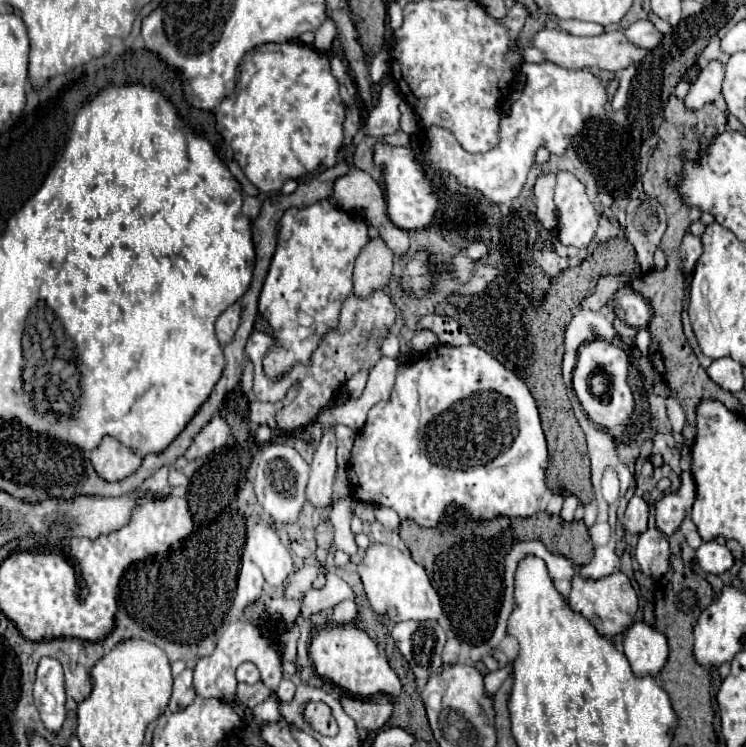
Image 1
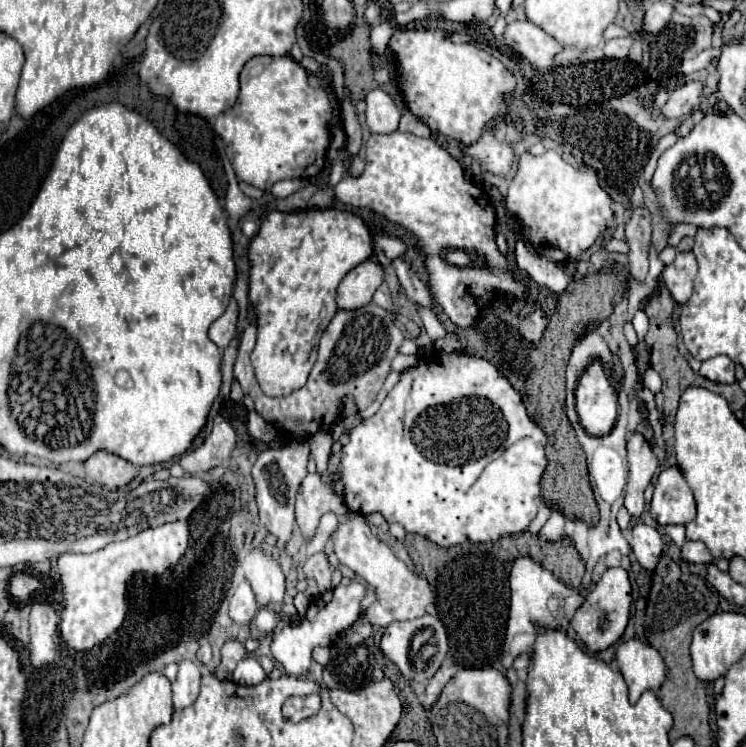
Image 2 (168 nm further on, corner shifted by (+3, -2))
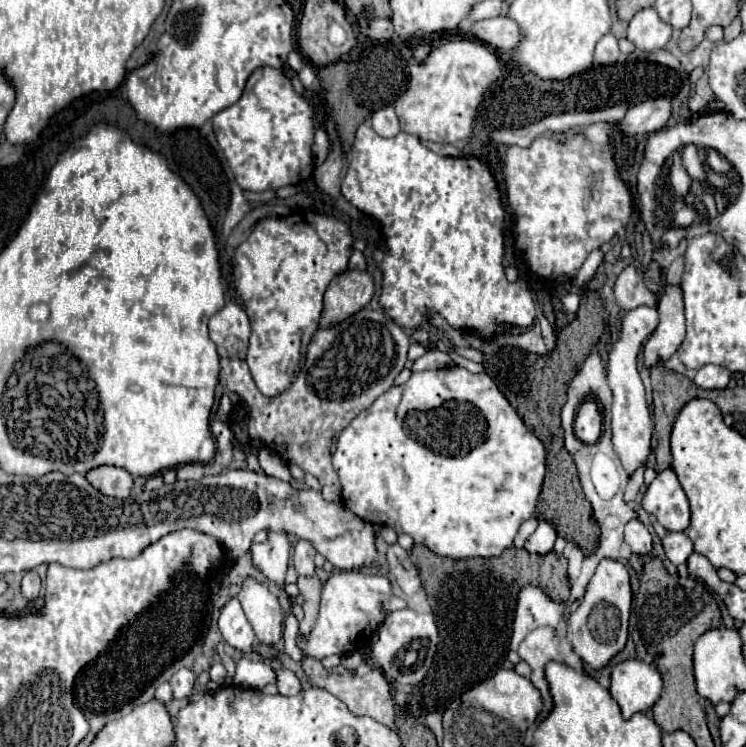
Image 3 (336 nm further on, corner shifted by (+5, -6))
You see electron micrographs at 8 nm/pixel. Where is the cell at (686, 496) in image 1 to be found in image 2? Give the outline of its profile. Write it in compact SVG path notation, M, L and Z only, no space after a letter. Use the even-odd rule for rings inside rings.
M677 467L661 471L653 489L649 513L659 525L687 525L695 519L693 493Z

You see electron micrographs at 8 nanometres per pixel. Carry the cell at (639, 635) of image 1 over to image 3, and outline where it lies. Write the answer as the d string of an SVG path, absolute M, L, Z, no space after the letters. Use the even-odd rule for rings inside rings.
M625 659L613 667L611 695L625 719L637 711L649 711L661 695L661 673L647 661Z

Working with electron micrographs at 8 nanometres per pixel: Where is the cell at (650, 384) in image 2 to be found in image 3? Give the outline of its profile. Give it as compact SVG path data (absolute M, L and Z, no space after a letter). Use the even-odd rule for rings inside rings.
M665 285L657 303L659 325L643 347L645 367L653 367L657 361L667 361L685 337L683 317L683 291L679 285Z

